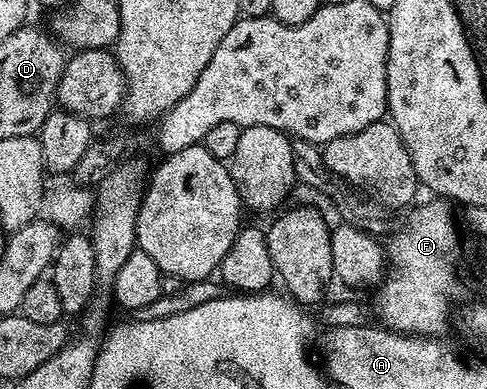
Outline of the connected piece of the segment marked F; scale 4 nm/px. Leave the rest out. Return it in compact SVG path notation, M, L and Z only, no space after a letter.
M441 197L427 200L427 203L419 202L409 212L411 215L394 232L389 232L390 240L384 243L388 266L384 278L377 284L378 296L372 300L372 307L381 326L391 331L442 337L447 334L450 306L458 291L458 254L462 243L458 240L458 223L454 220L455 208Z

